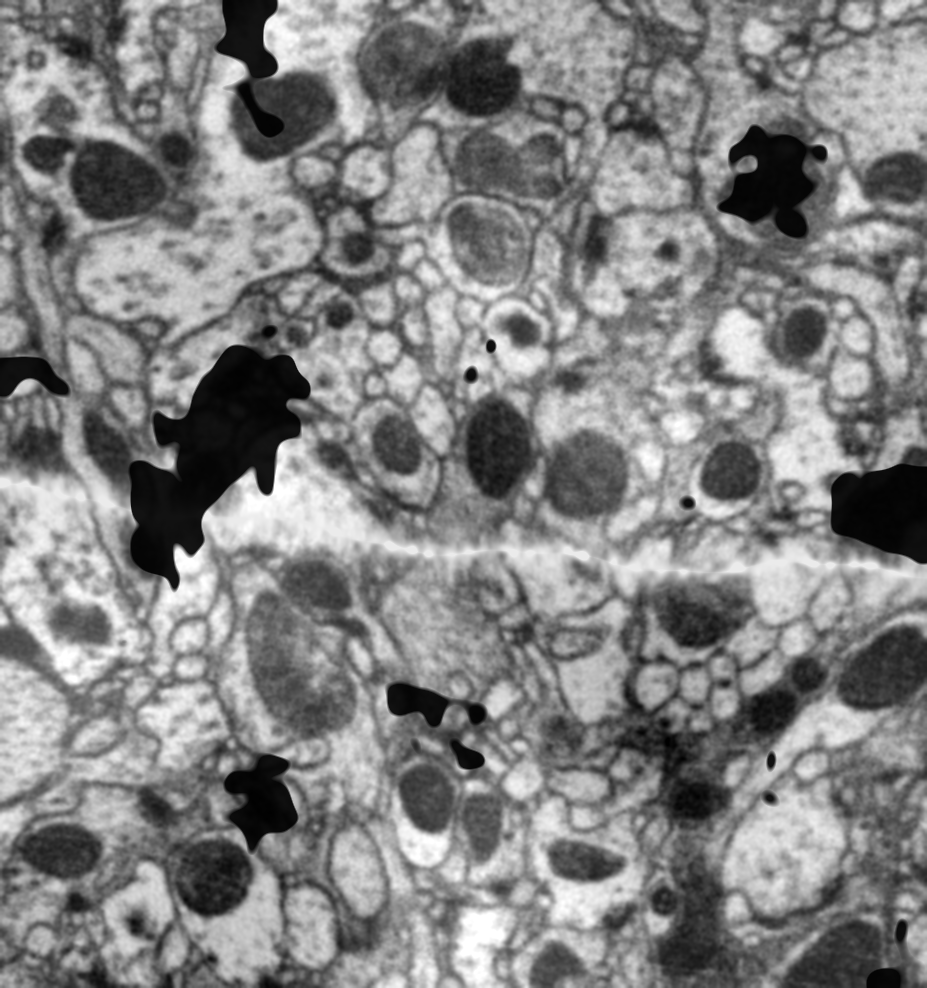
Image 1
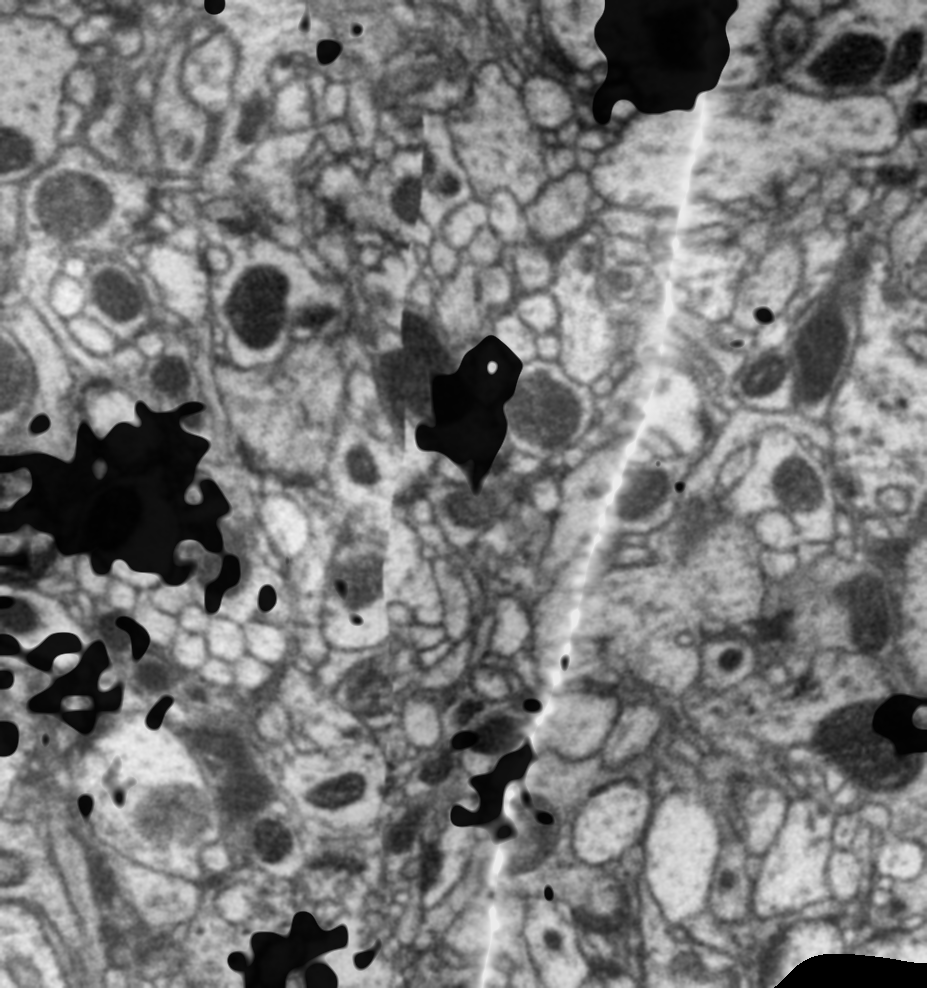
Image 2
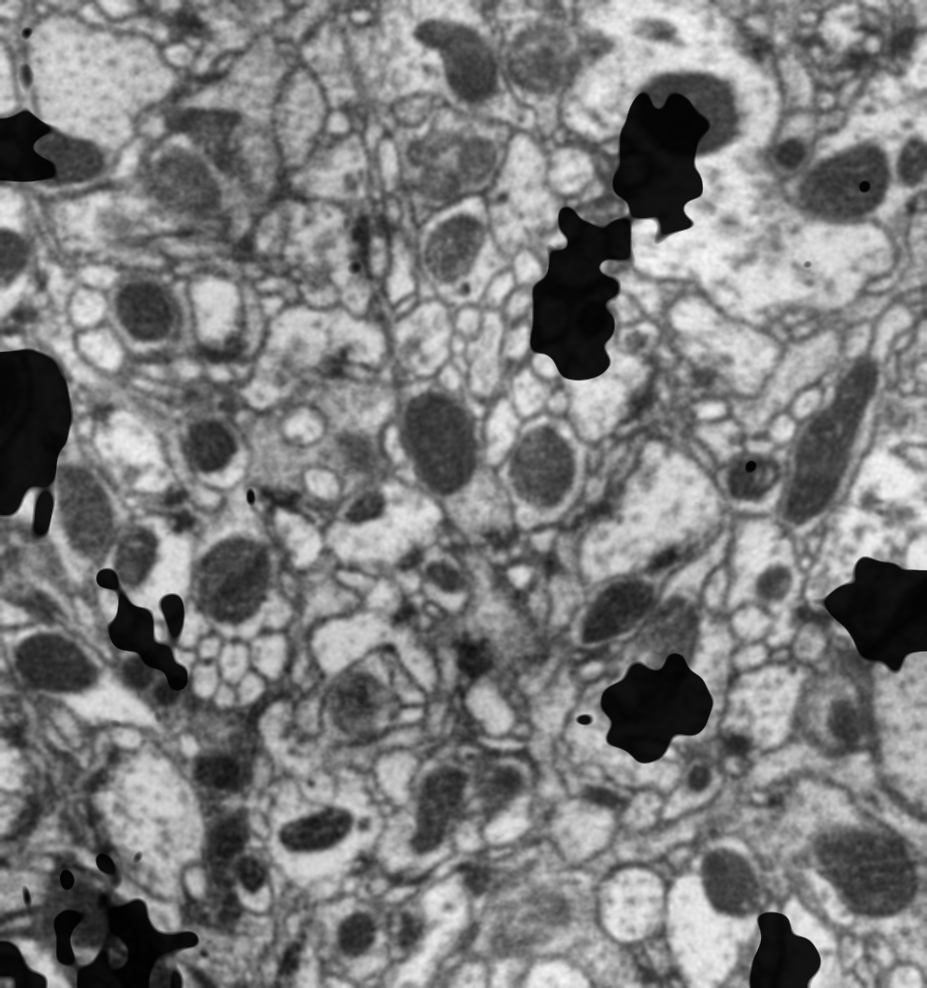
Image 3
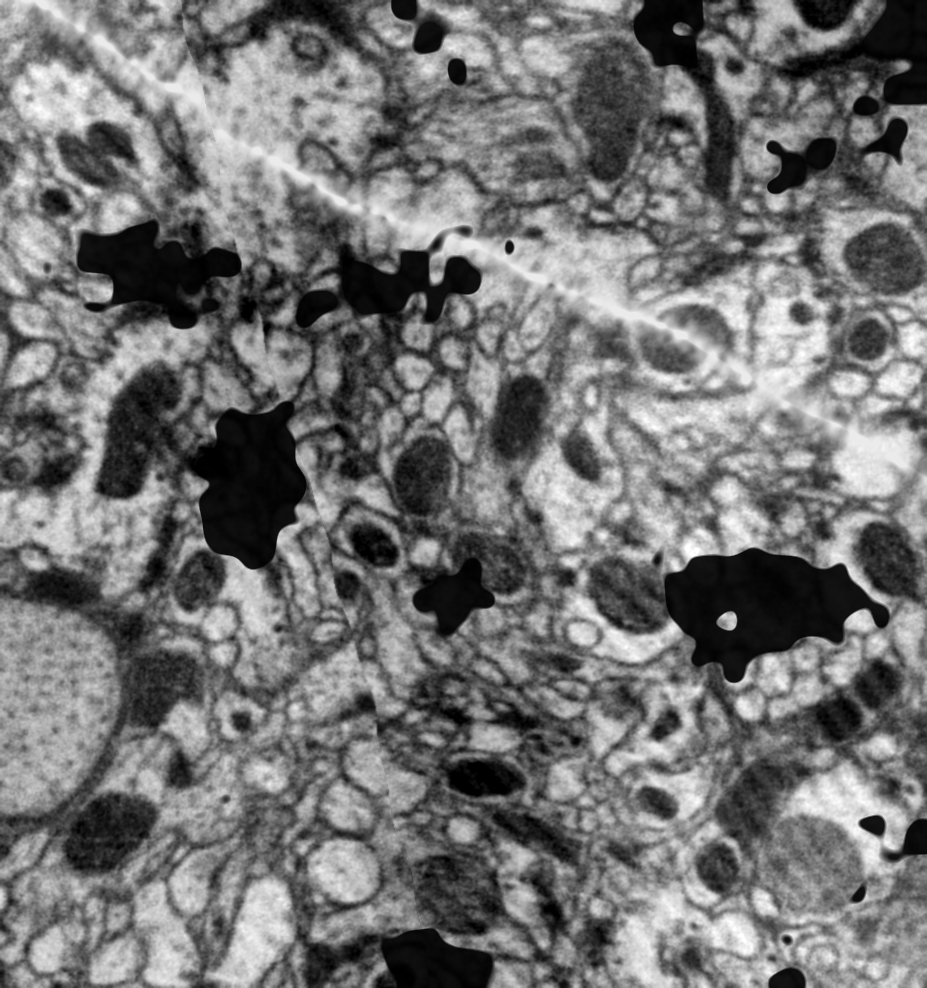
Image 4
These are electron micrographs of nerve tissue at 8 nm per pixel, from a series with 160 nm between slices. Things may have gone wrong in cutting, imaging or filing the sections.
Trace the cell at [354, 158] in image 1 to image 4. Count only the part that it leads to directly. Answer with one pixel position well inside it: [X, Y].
[389, 195]

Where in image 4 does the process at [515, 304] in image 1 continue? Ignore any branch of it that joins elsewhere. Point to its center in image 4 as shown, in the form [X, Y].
[533, 329]

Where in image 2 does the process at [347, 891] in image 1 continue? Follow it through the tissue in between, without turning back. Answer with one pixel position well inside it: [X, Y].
[580, 723]

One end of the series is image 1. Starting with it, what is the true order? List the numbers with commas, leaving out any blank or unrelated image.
1, 3, 2, 4

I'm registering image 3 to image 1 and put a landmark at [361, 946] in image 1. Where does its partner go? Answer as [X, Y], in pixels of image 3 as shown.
[578, 905]

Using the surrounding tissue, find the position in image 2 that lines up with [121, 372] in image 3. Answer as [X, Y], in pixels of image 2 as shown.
[109, 347]

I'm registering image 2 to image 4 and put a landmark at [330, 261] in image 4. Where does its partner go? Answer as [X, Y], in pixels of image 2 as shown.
[616, 192]

